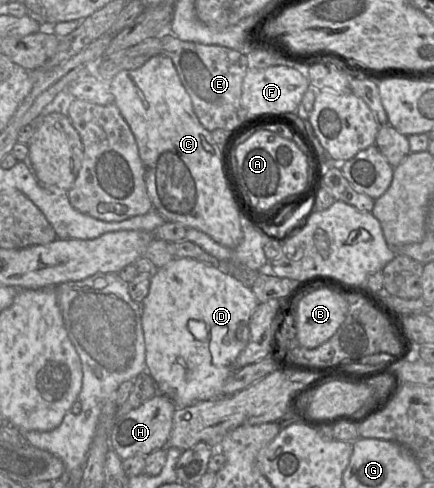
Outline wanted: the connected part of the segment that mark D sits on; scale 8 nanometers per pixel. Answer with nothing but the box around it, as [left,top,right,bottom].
[141,258,259,407]

